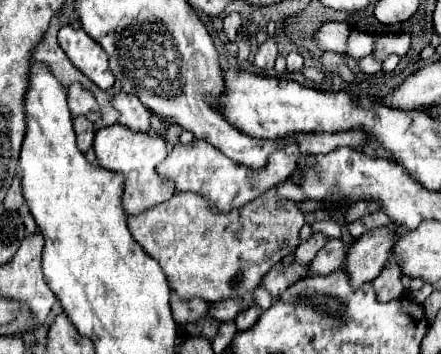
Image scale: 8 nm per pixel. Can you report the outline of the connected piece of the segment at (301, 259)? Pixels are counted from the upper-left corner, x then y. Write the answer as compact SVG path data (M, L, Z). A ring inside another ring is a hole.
M313 234L307 242L303 242L303 244L297 246L297 250L295 250L295 260L297 260L299 264L309 264L309 262L315 258L315 254L323 248L325 242L327 242L327 238L325 238L323 234Z

